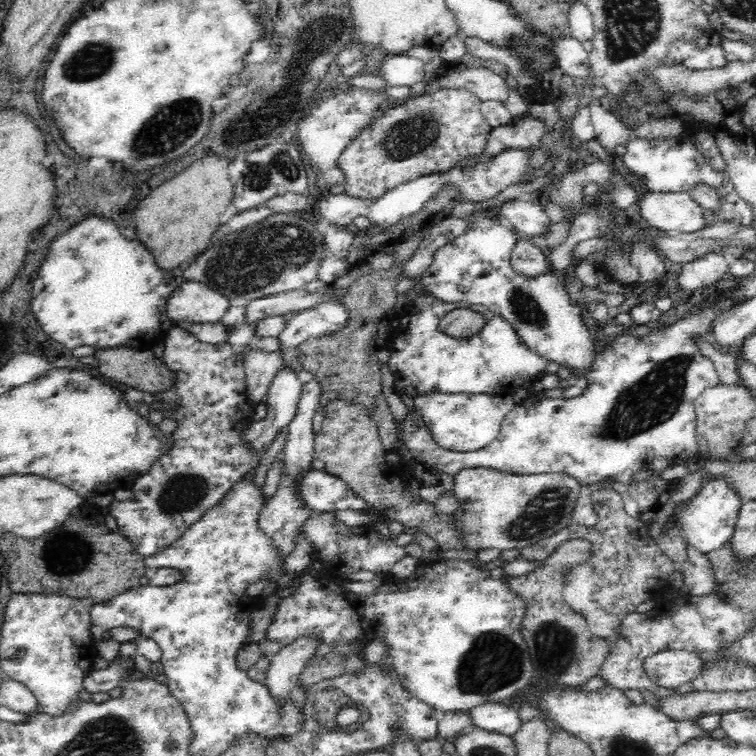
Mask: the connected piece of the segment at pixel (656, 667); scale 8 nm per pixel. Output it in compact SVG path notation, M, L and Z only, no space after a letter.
M666 650L658 652L645 663L650 679L664 687L675 687L689 681L702 668L702 661L693 652Z

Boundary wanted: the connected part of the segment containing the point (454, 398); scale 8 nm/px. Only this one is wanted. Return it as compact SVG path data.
M510 391L504 394L445 394L426 392L413 398L415 408L423 413L424 421L430 425L435 440L446 450L472 452L488 447L498 437L506 416L517 406Z

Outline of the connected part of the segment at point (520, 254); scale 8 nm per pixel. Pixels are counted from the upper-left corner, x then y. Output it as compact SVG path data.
M528 238L515 242L511 254L512 268L528 278L539 277L550 270L550 262L544 249L536 247Z

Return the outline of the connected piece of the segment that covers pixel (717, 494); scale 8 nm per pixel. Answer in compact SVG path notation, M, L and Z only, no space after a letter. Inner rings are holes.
M724 477L707 480L700 492L687 501L686 507L673 516L679 526L679 534L698 552L708 555L731 540L742 506L740 493L732 487L732 483Z

